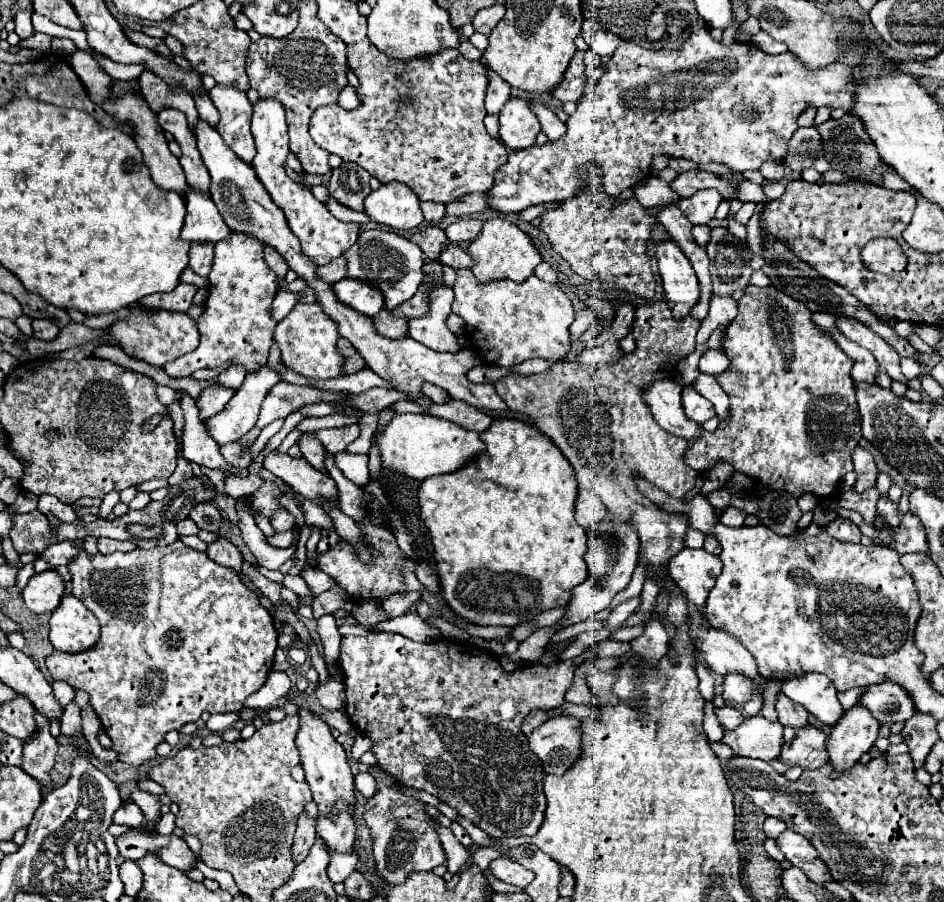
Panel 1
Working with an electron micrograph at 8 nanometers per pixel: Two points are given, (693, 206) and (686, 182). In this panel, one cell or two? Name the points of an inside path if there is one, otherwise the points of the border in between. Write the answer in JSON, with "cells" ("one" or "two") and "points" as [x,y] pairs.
{"cells":"two","points":[[681,198],[685,199],[688,197],[692,197],[692,195],[700,191],[700,189],[714,188],[720,191],[723,199]]}

